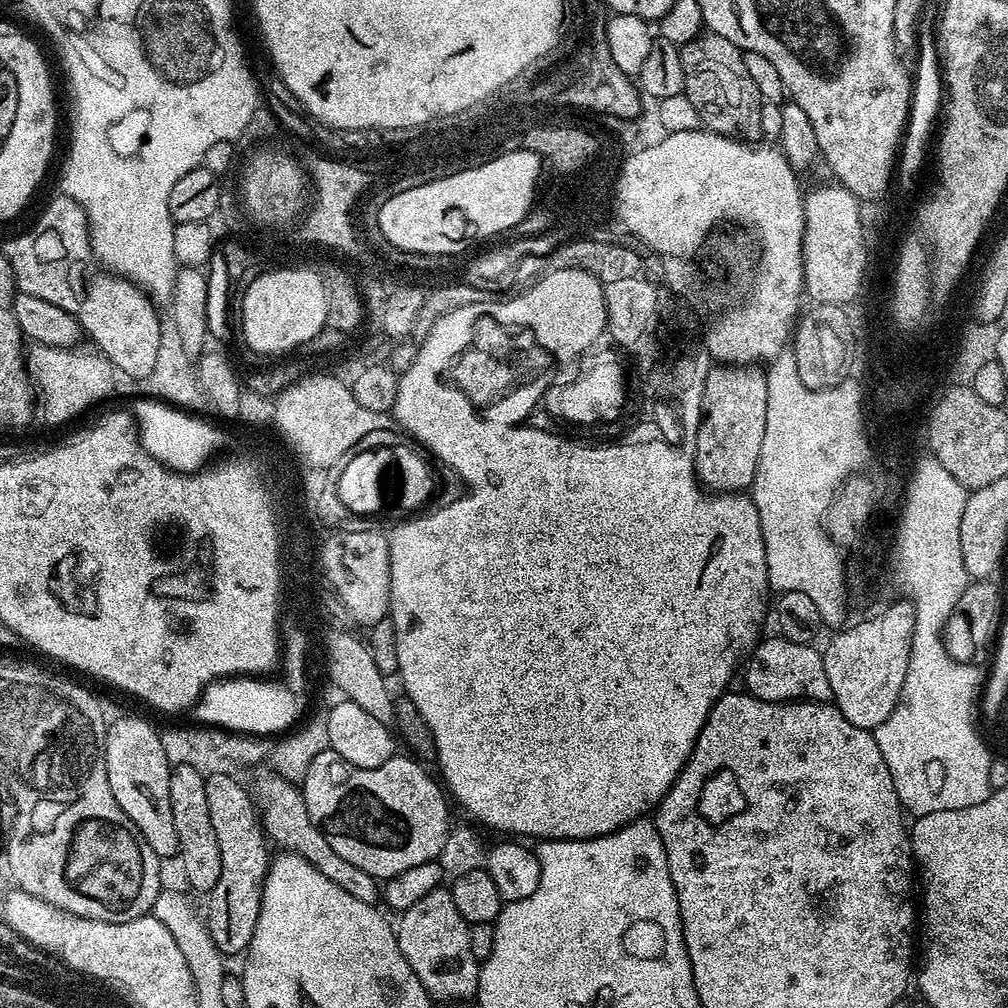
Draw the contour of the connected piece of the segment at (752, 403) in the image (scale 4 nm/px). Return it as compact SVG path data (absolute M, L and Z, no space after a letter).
M712 366L704 383L704 407L700 426L694 433L696 448L696 478L712 492L744 492L751 489L762 454L762 434L766 434L766 382L765 369L760 366Z

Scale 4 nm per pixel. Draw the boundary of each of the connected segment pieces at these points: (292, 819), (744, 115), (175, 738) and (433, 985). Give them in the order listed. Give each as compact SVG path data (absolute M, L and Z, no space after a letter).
M267 774L254 787L254 799L258 809L260 823L264 825L264 834L269 841L277 840L281 849L289 852L296 852L306 862L313 864L330 882L342 886L346 894L354 894L354 898L359 898L361 902L376 904L381 899L382 888L376 877L366 874L366 870L358 870L358 866L353 866L351 862L346 862L346 858L338 858L338 854L326 842L326 838L310 822L310 814L306 810L304 793L295 783L288 781L282 776Z
M709 32L701 33L681 45L680 57L684 80L683 94L697 112L699 123L720 135L731 135L745 142L759 141L763 136L766 104L744 64L744 55L732 42Z
M191 726L192 728L172 728L161 733L160 741L171 767L188 765L204 776L210 774L230 774L241 777L246 768L260 762L265 763L273 752L275 739L267 735L232 733L218 727Z
M444 886L430 890L430 894L414 902L410 910L399 913L397 920L400 921L395 921L394 927L398 950L402 950L402 958L410 962L410 970L418 974L433 1001L471 1001L480 985L481 961L476 960L474 950L470 950L472 929L462 914L458 914L451 891Z

